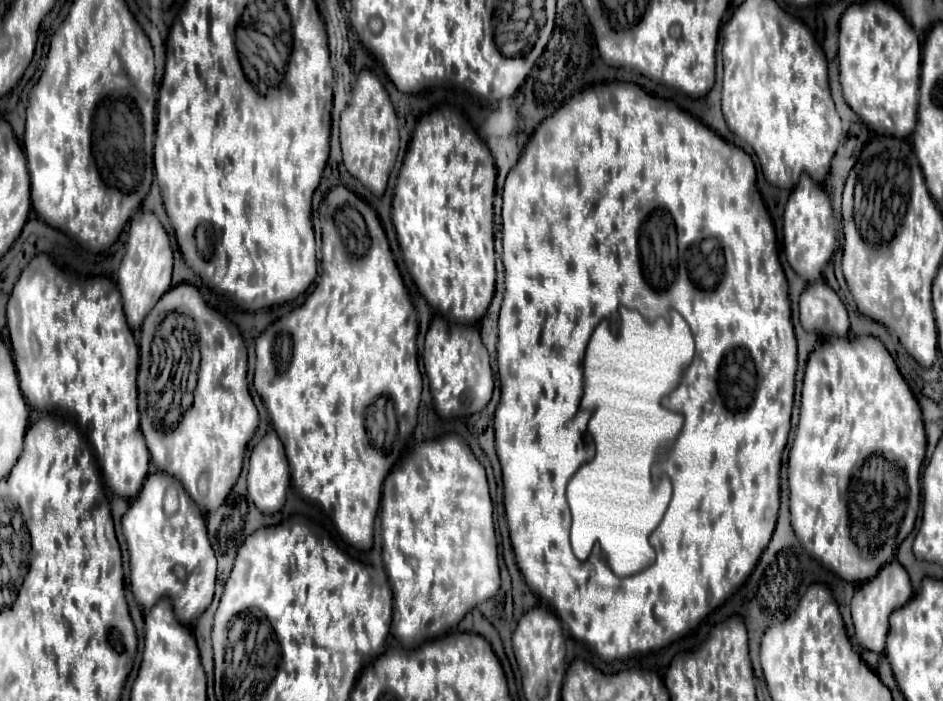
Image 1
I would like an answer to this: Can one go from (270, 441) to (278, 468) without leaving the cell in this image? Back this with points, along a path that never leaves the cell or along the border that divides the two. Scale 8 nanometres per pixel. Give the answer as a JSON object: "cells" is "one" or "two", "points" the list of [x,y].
{"cells":"one","points":[[273,456],[273,468]]}

